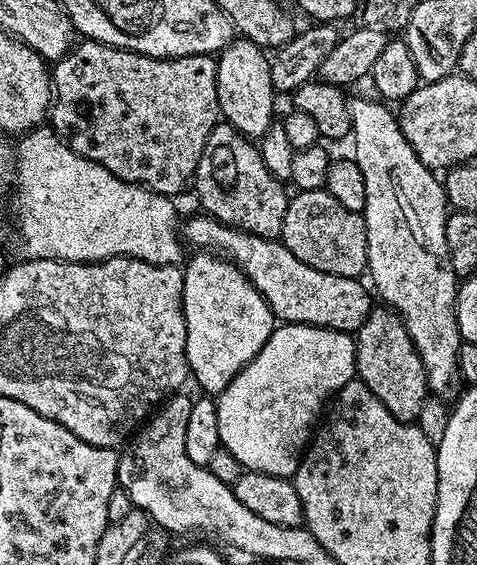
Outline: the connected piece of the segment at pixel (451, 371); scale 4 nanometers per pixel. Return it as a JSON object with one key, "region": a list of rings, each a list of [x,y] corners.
{"region":[[[359,98],[349,106],[349,142],[355,145],[353,161],[361,170],[361,180],[365,186],[365,208],[362,216],[367,229],[366,273],[371,274],[370,285],[373,290],[375,285],[374,293],[379,293],[387,301],[384,303],[394,310],[405,324],[417,348],[417,356],[421,356],[421,364],[427,373],[428,391],[442,400],[455,400],[461,393],[461,379],[457,368],[457,352],[461,339],[455,315],[457,275],[451,269],[445,240],[445,224],[449,217],[447,195],[443,193],[443,184],[436,171],[421,164],[419,157],[405,140],[396,115],[392,111],[390,114],[387,111],[390,109],[382,101],[374,101]]]}

